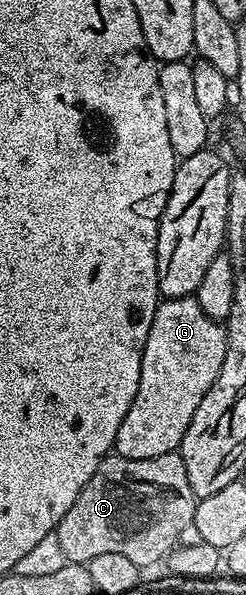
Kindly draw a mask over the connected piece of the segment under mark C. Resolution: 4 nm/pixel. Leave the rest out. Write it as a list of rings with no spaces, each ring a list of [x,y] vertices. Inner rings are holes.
[[[177,452],[165,456],[153,456],[149,460],[123,458],[117,453],[103,459],[103,463],[93,472],[89,484],[77,496],[73,508],[65,512],[60,520],[57,533],[61,540],[61,550],[68,562],[86,564],[93,556],[102,556],[104,552],[117,552],[129,556],[133,564],[147,568],[154,562],[168,557],[171,551],[180,545],[187,526],[195,521],[195,493],[189,484],[189,472],[185,472],[185,460]]]

